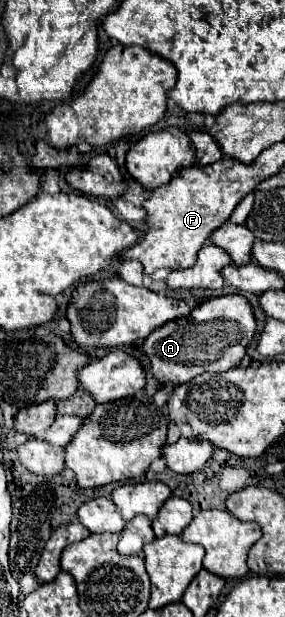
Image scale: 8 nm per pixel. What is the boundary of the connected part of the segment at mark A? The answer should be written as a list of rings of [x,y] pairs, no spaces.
[[[242,295],[212,297],[192,309],[190,317],[182,317],[152,331],[142,345],[150,357],[152,373],[160,383],[180,385],[200,373],[222,373],[238,367],[256,333],[256,315]]]

